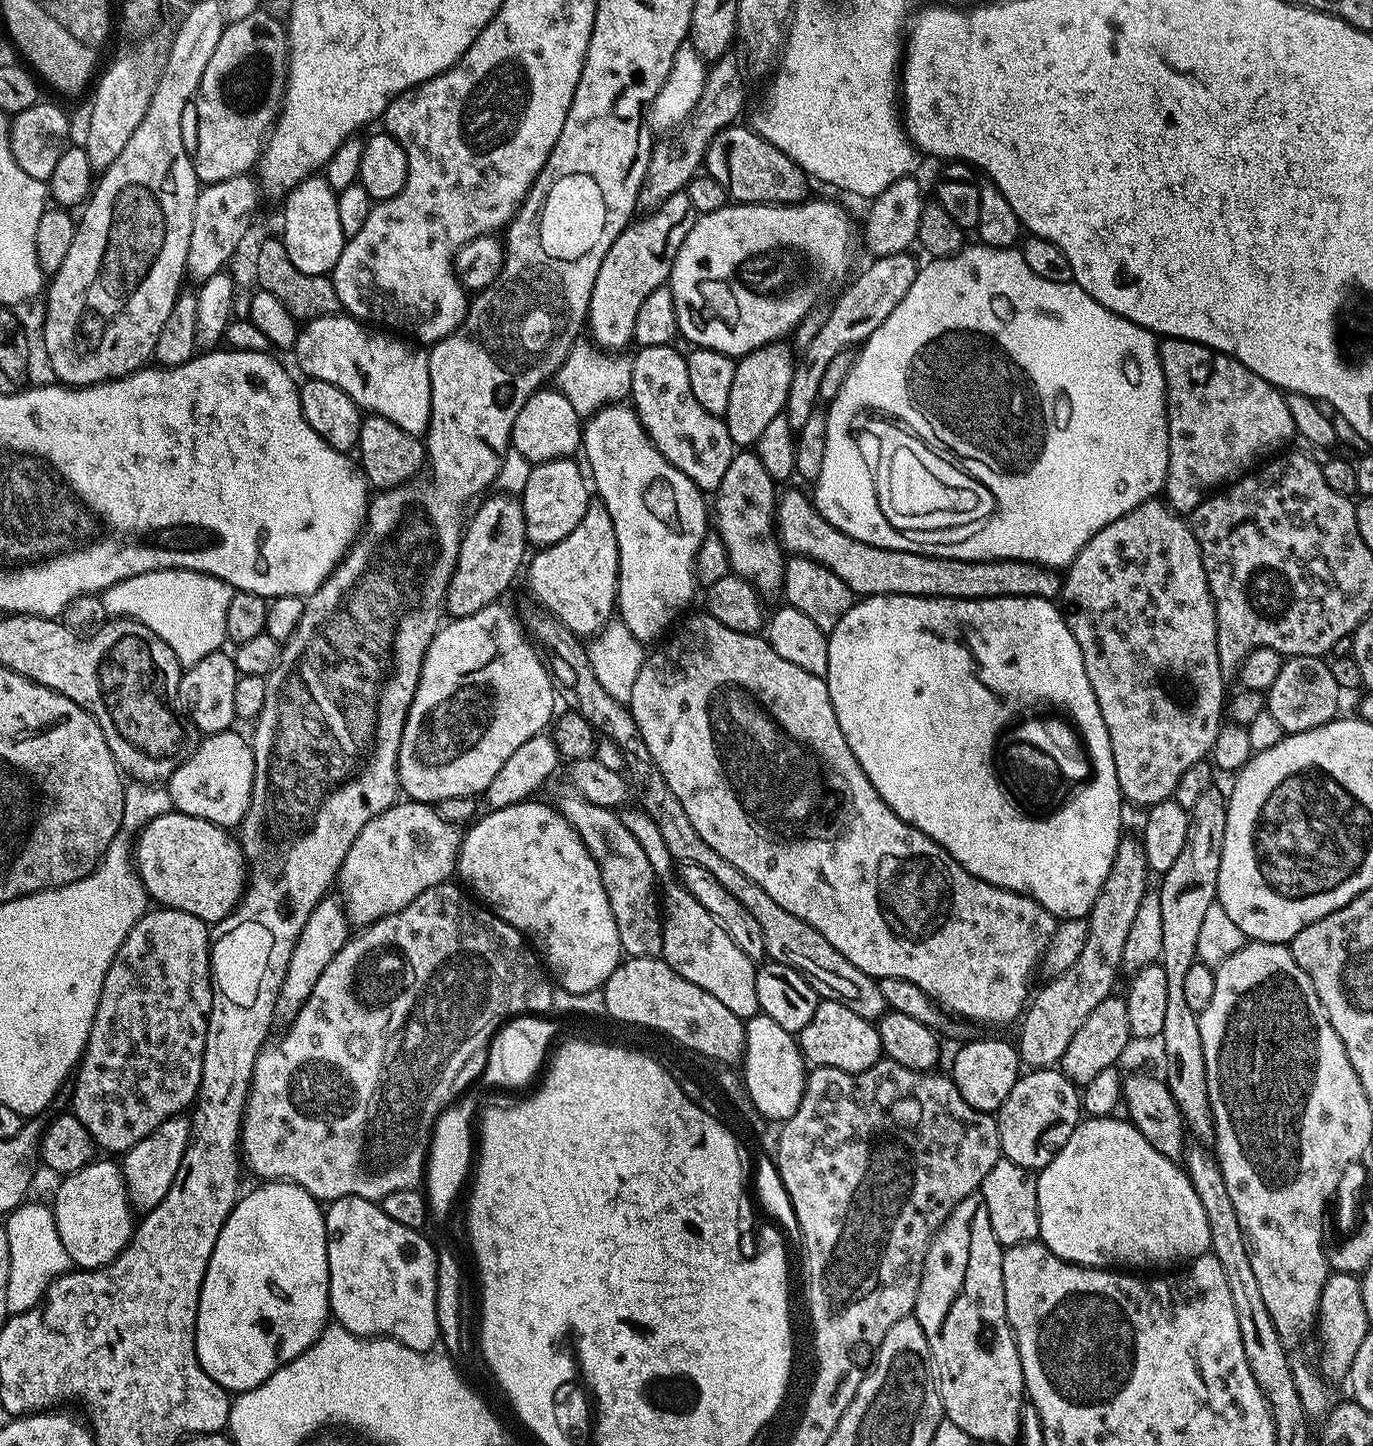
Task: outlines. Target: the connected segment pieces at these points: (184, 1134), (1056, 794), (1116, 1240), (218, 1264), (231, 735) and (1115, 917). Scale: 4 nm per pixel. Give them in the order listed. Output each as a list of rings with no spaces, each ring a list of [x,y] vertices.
[[[183,1115],[171,1116],[149,1136],[142,1138],[142,1142],[123,1153],[124,1187],[128,1189],[128,1203],[137,1213],[154,1211],[158,1202],[166,1198],[166,1190],[170,1190],[170,1182],[174,1182],[174,1174],[178,1174],[178,1162],[182,1162],[182,1154],[188,1145],[189,1131],[189,1121]]]
[[[1017,728],[1003,737],[996,749],[995,759],[998,761],[998,775],[1008,795],[1028,814],[1055,812],[1062,803],[1062,797],[1090,776],[1090,768],[1048,768],[1048,760],[1056,764],[1056,756],[1048,756],[1044,748],[1040,748],[1040,752],[1032,752],[1032,736],[1020,736]]]
[[[1084,1118],[1076,1125],[1074,1134],[1058,1150],[1056,1157],[1042,1169],[1036,1176],[1038,1186],[1038,1210],[1040,1211],[1039,1239],[1058,1258],[1069,1260],[1071,1264],[1080,1264],[1083,1268],[1106,1268],[1109,1270],[1140,1270],[1136,1268],[1172,1268],[1187,1265],[1197,1260],[1211,1249],[1210,1226],[1206,1222],[1206,1210],[1202,1210],[1202,1202],[1198,1202],[1198,1194],[1194,1194],[1194,1186],[1188,1180],[1187,1171],[1177,1161],[1167,1160],[1140,1131],[1135,1124],[1127,1119],[1114,1120],[1115,1118]]]
[[[264,1182],[261,1185],[237,1199],[222,1226],[222,1234],[218,1234],[218,1242],[214,1242],[196,1315],[198,1362],[229,1394],[249,1392],[266,1382],[283,1364],[301,1356],[330,1320],[328,1239],[321,1201],[297,1184]]]
[[[236,730],[205,735],[197,743],[196,750],[174,769],[166,781],[166,787],[172,799],[172,807],[177,812],[187,816],[197,816],[211,824],[218,824],[221,828],[235,829],[244,823],[244,815],[250,806],[254,786],[254,770],[255,762],[251,743],[247,739],[243,740]]]
[[[1125,835],[1118,842],[1110,874],[1106,874],[1106,882],[1086,917],[1086,946],[1082,946],[1078,962],[1074,962],[1066,974],[1049,979],[1048,985],[1037,996],[1035,993],[1031,997],[1023,1013],[1024,1025],[1020,1028],[1018,1051],[1021,1061],[1029,1069],[1059,1065],[1062,1054],[1066,1054],[1066,1046],[1070,1046],[1070,1038],[1074,1038],[1082,1022],[1090,1018],[1090,1010],[1094,1010],[1094,1006],[1098,1006],[1098,1002],[1107,996],[1113,995],[1116,975],[1122,972],[1130,925],[1138,914],[1138,906],[1142,906],[1142,898],[1150,892],[1148,876],[1150,869],[1143,839],[1136,837],[1135,840]]]

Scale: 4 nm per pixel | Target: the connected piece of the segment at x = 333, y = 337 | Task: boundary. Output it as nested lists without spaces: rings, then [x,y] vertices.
[[[347,314],[307,321],[299,329],[294,345],[297,366],[305,377],[341,388],[365,413],[388,418],[410,435],[423,437],[432,417],[428,352],[399,335],[384,330],[371,332],[368,328]]]

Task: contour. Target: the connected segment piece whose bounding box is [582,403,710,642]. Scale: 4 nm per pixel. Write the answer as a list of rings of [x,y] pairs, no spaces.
[[[623,403],[614,404],[587,417],[582,428],[582,456],[588,459],[587,471],[595,495],[606,506],[610,522],[614,522],[620,555],[620,575],[616,590],[618,619],[628,627],[630,634],[634,634],[634,638],[642,642],[659,641],[681,619],[680,611],[691,602],[692,591],[698,588],[694,569],[704,536],[710,531],[710,508],[709,505],[708,508],[704,505],[706,496],[700,487],[690,482],[682,470],[675,468],[656,449],[640,425],[635,411],[631,407],[624,407],[628,406]]]

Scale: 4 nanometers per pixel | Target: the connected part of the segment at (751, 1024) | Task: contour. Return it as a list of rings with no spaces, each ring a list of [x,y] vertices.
[[[763,1014],[751,1016],[744,1026],[742,1077],[754,1106],[768,1122],[789,1120],[803,1100],[806,1081],[806,1061],[797,1037],[782,1030],[774,1018]]]

